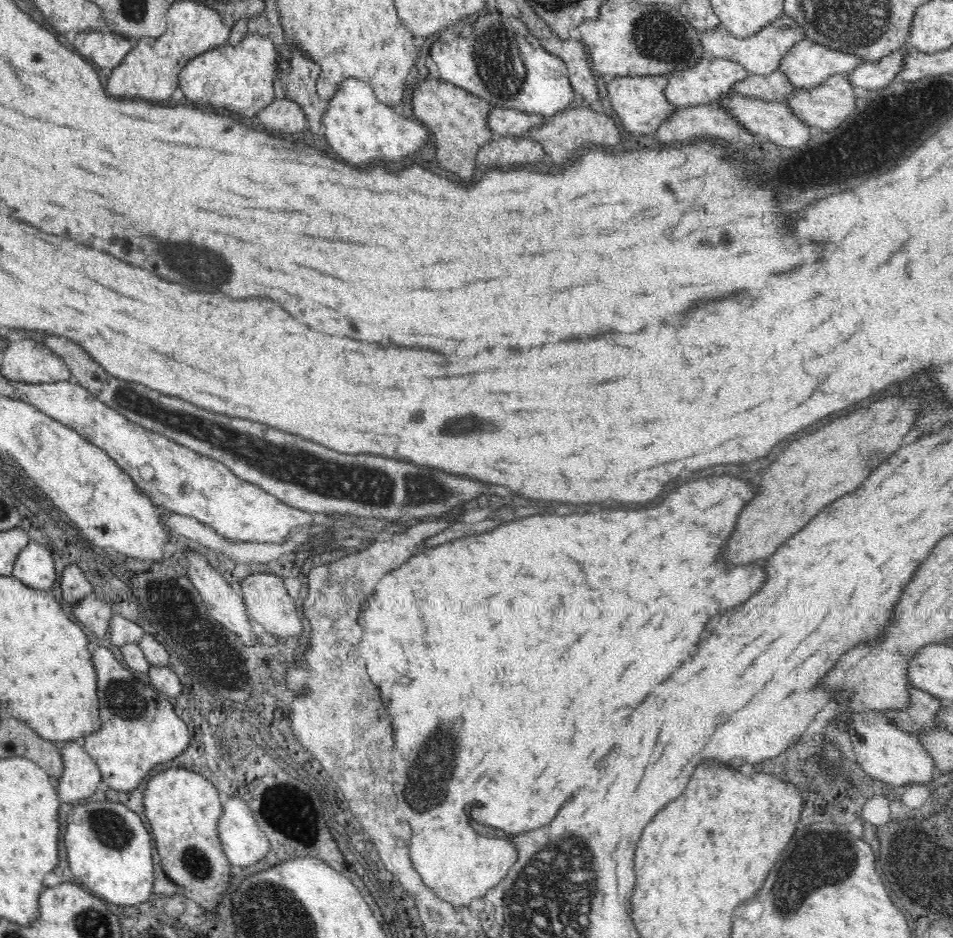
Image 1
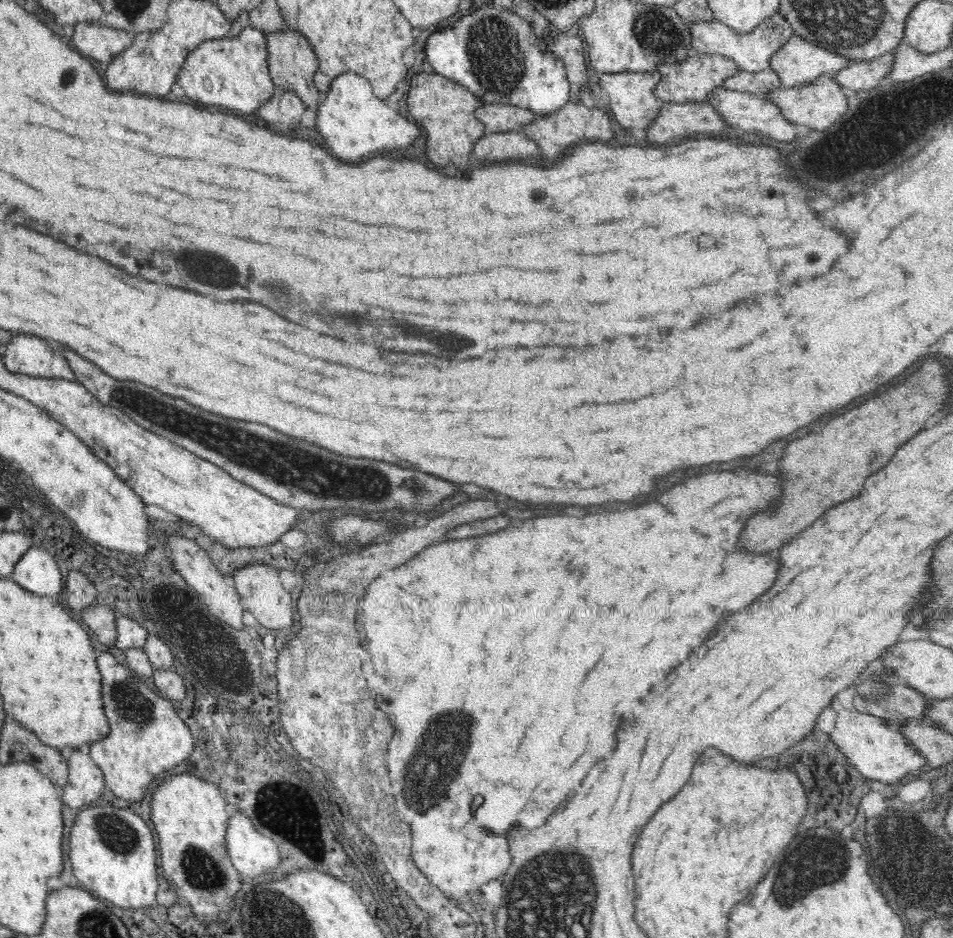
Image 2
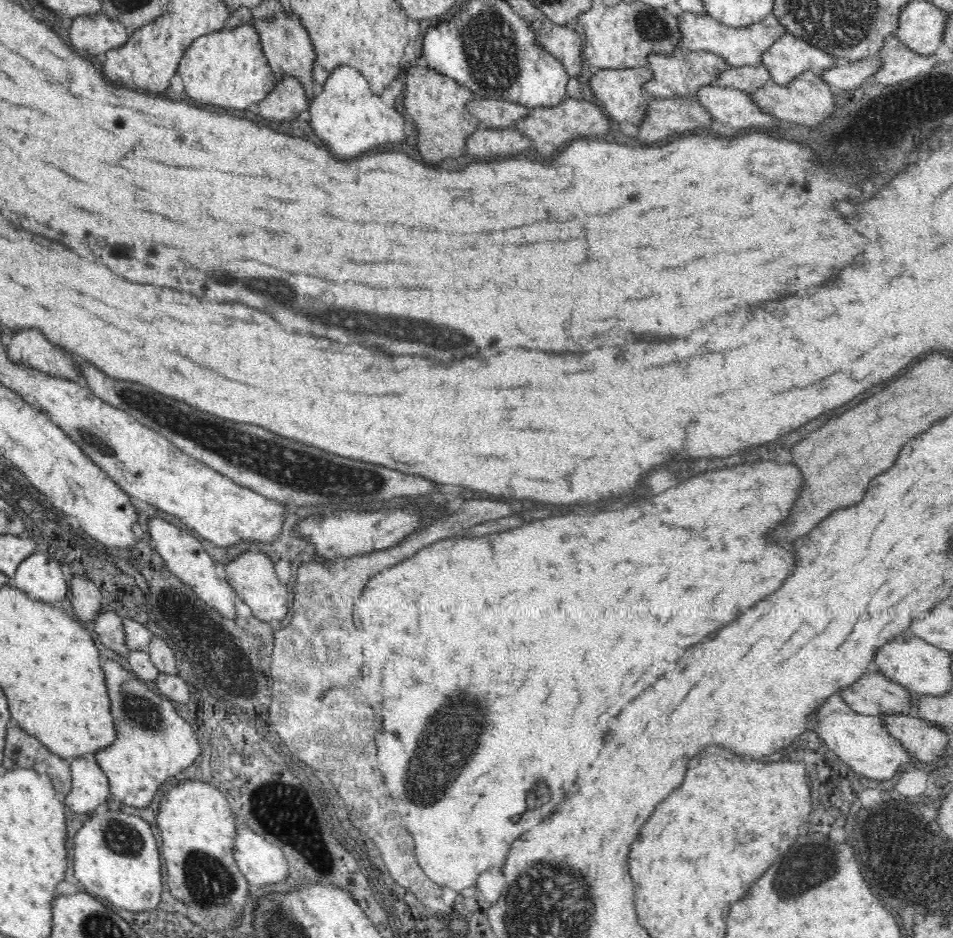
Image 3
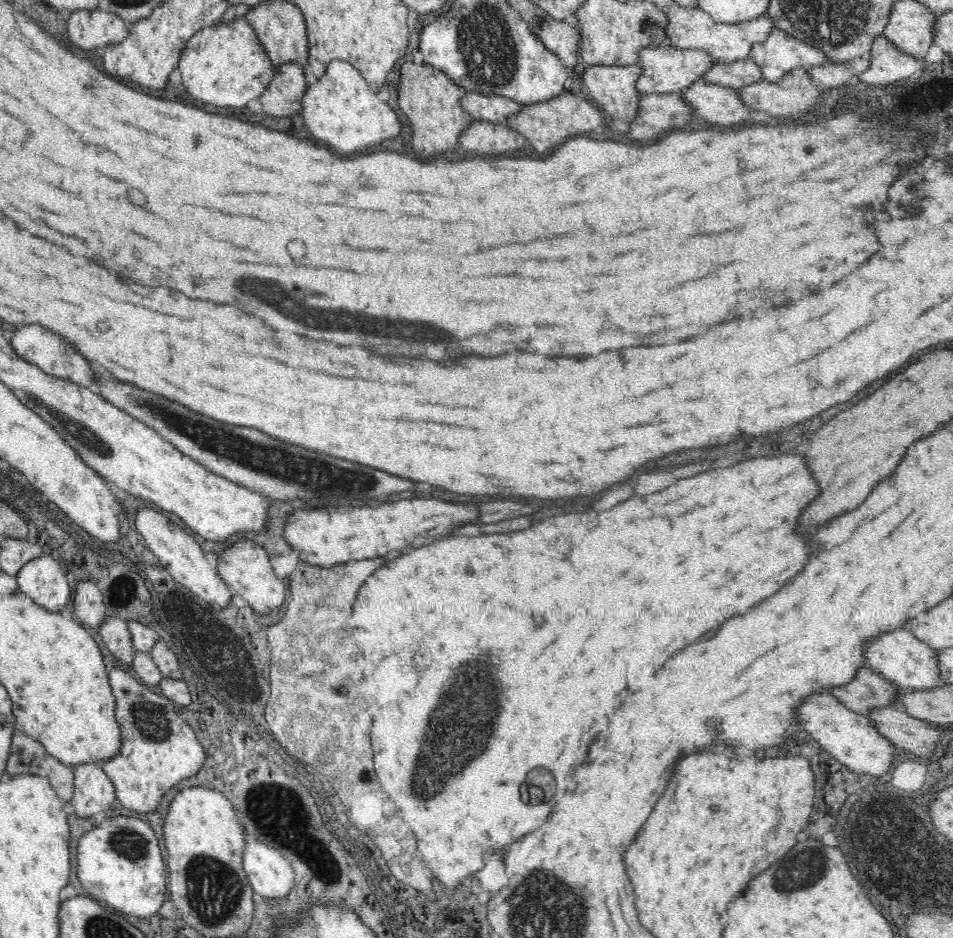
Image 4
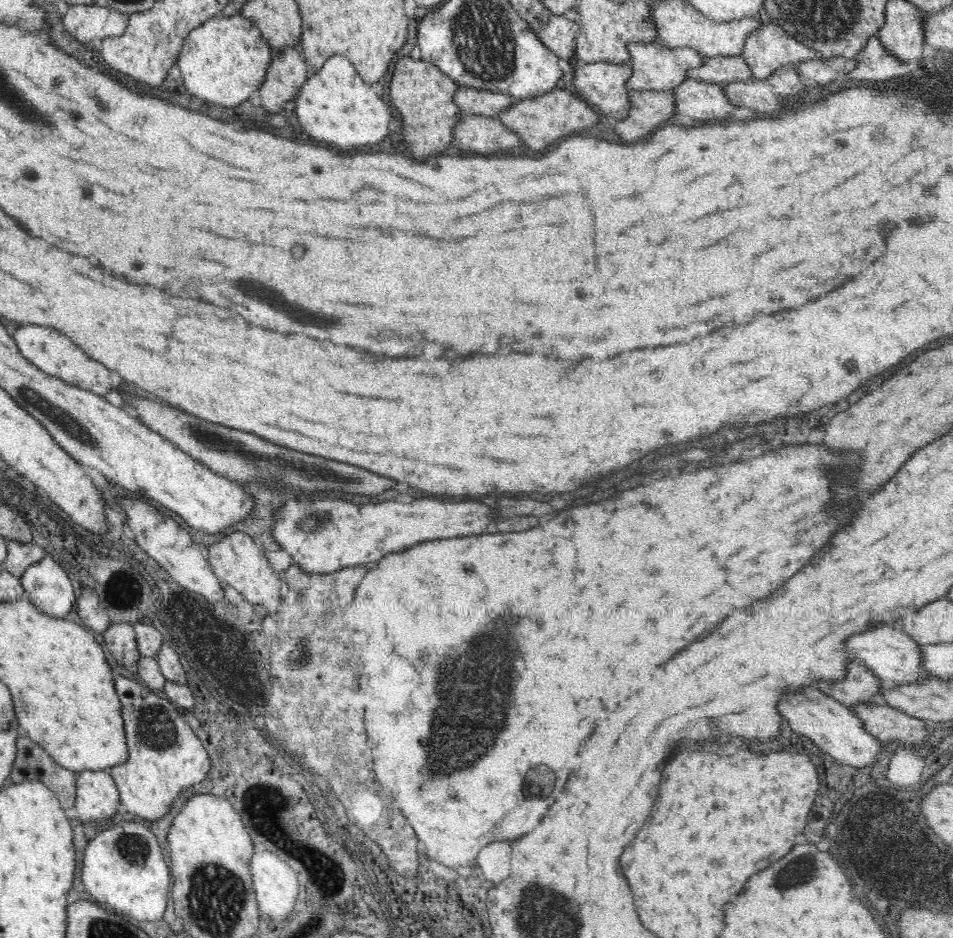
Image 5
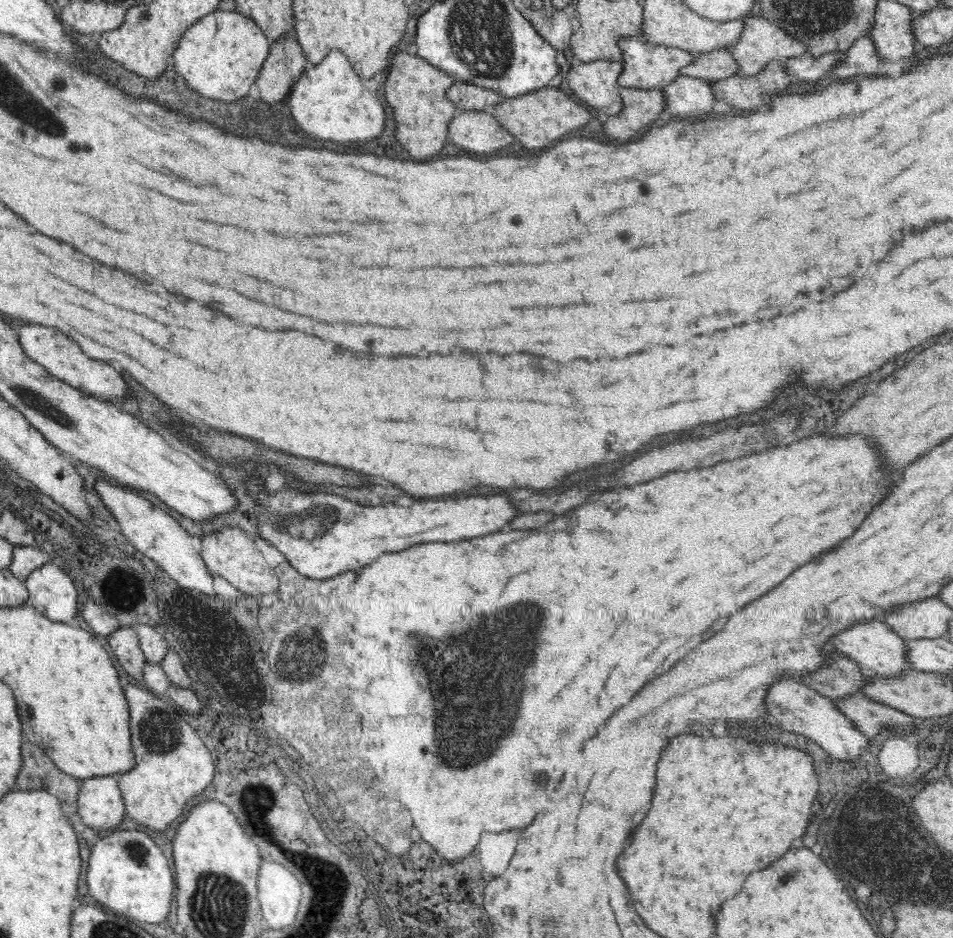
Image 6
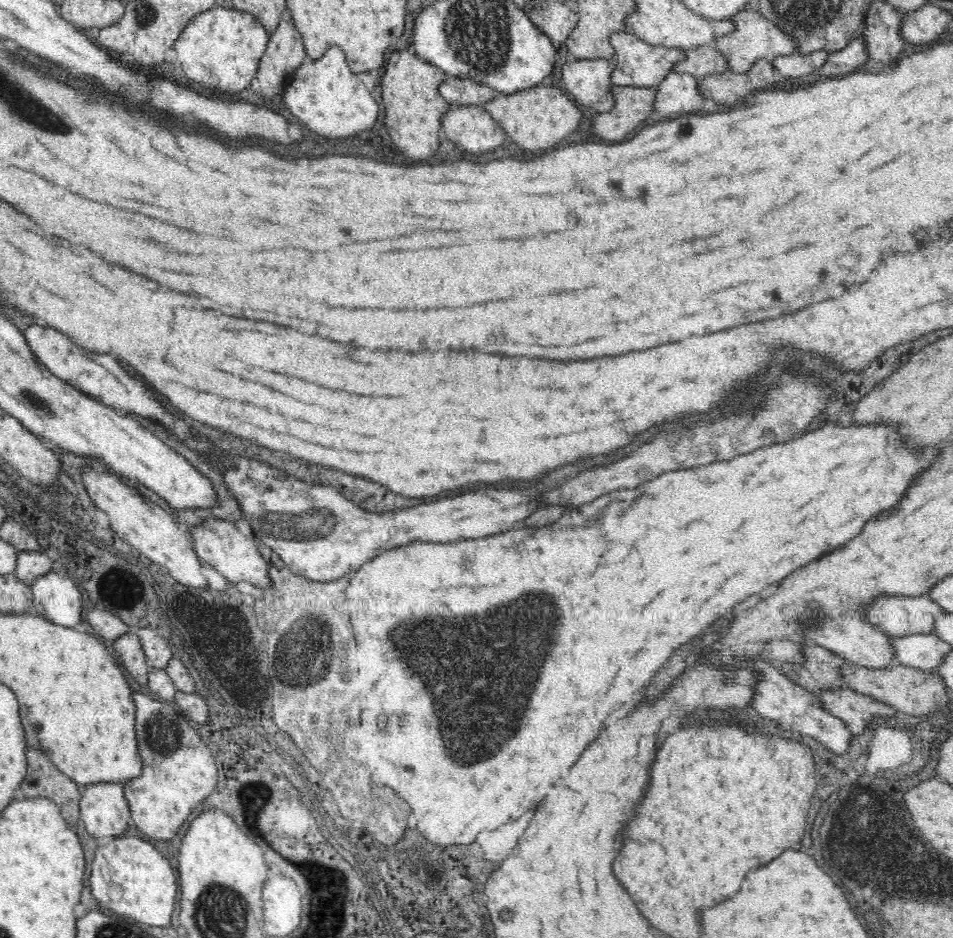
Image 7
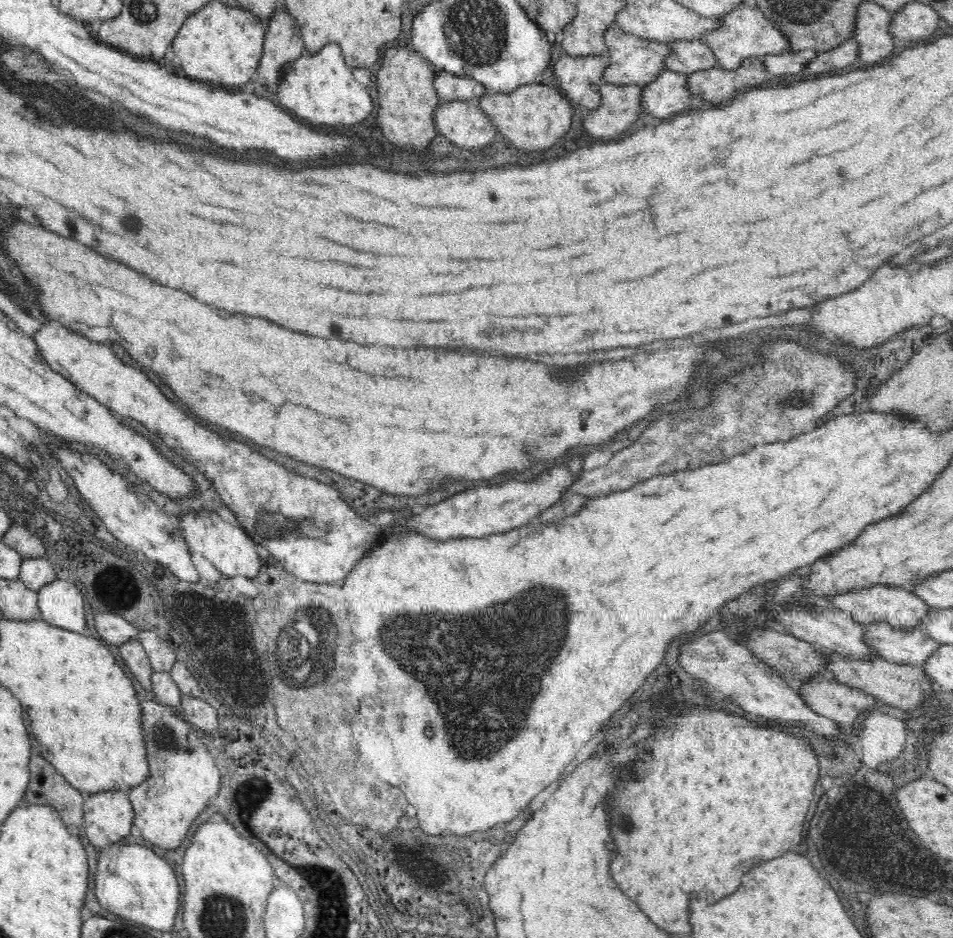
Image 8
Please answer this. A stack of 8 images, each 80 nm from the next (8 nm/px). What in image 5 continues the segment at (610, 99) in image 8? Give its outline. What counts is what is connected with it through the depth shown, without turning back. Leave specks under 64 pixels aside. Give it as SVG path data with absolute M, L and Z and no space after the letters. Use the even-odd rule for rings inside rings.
M629 89L629 115L615 126L624 142L638 142L650 137L660 124L677 112L675 95L669 91L637 91Z

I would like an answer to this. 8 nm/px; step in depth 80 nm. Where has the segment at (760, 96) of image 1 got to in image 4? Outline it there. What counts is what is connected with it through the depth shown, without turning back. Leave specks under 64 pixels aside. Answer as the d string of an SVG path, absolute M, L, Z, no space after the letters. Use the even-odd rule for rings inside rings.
M752 59L716 63L704 76L710 83L741 89L763 80L760 66Z

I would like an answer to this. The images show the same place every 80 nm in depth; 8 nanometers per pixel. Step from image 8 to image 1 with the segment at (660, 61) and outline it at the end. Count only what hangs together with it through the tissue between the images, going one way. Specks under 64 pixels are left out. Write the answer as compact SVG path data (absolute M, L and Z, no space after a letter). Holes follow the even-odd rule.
M709 54L699 60L699 63L687 71L672 71L668 74L668 84L665 95L670 104L676 107L695 107L710 103L720 104L724 99L734 94L733 86L749 77L750 73L737 62Z

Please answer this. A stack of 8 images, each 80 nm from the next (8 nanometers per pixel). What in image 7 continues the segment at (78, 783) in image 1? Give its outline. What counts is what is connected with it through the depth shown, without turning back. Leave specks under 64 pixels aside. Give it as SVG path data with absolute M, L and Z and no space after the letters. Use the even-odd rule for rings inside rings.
M96 782L80 790L79 818L88 833L100 841L126 833L130 809L122 783Z

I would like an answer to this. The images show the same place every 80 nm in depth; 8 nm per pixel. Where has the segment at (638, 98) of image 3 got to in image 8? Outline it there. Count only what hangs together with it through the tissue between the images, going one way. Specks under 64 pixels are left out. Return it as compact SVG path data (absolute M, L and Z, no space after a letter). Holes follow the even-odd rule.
M563 54L554 64L555 80L574 106L576 116L582 114L582 108L590 112L601 105L600 87L606 83L603 74L608 65L606 56L573 57L568 54Z

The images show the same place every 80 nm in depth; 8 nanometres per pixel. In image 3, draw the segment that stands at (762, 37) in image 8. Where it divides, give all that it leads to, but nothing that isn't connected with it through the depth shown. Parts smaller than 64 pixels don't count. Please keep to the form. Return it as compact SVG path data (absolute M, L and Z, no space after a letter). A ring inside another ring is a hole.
M786 33L763 54L763 64L770 71L771 80L783 85L790 84L805 72L824 72L840 66L842 61L792 33Z

